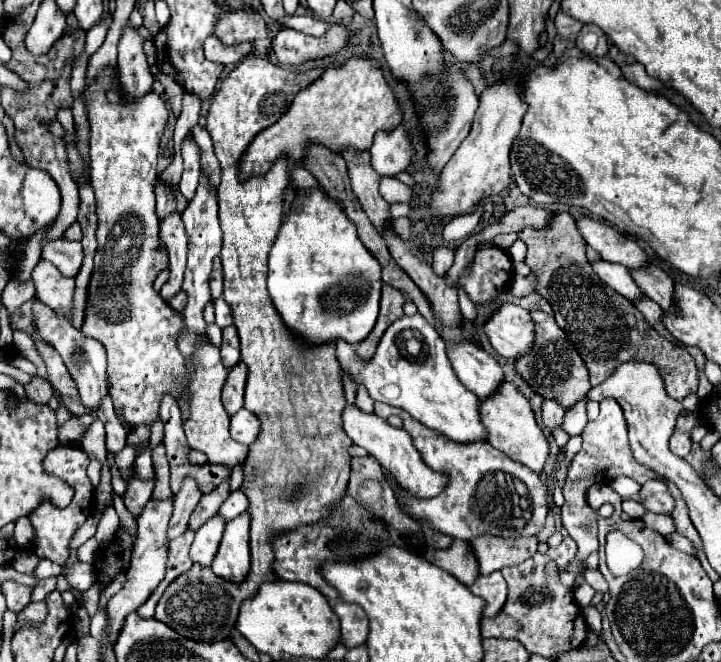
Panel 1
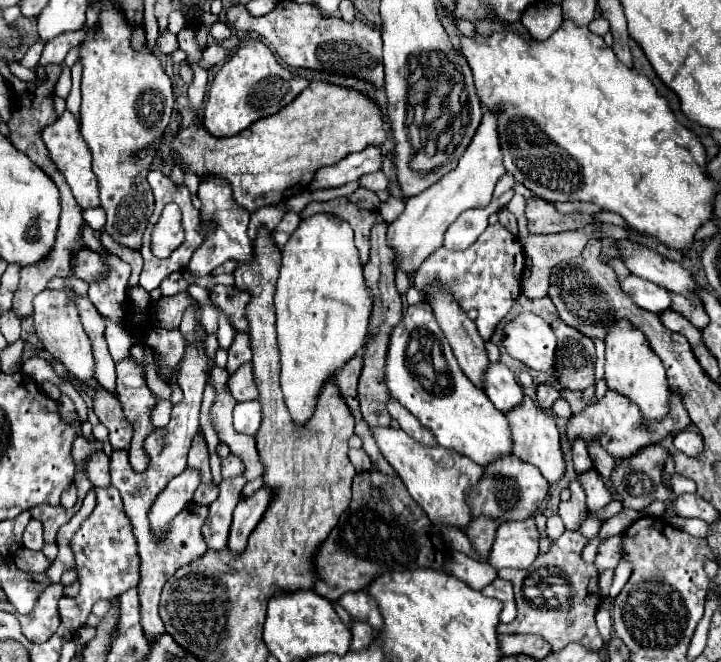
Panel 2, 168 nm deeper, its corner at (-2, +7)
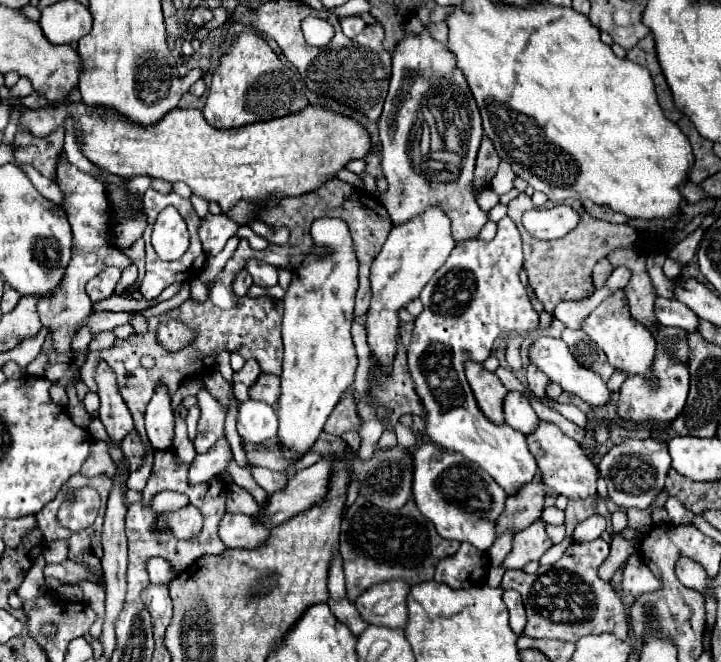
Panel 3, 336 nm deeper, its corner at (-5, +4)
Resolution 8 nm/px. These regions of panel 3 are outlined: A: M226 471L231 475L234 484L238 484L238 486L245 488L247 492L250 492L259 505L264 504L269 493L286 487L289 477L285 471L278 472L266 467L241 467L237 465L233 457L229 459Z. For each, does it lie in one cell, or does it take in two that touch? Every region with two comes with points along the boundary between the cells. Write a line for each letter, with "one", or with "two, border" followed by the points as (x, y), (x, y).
A: two, border (249, 466), (252, 478), (268, 494)

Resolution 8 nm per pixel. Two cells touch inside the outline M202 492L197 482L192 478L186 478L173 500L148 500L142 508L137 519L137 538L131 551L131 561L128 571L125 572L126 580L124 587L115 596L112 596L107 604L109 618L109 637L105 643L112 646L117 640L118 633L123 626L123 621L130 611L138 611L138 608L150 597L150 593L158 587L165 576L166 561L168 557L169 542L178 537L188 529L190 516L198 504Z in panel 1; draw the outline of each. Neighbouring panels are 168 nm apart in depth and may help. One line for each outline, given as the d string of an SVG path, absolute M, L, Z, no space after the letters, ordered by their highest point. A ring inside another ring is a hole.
M186 478L173 498L173 511L168 523L167 542L172 542L187 532L190 516L201 497L202 492L200 492L197 482L192 478Z
M148 500L142 508L137 519L137 538L131 551L131 561L128 571L125 572L124 587L115 596L112 596L107 604L109 618L109 637L105 643L112 646L117 640L118 633L123 626L123 621L130 611L138 611L138 608L150 597L150 593L158 587L165 576L166 561L168 557L169 542L167 542L168 523L173 511L173 500Z

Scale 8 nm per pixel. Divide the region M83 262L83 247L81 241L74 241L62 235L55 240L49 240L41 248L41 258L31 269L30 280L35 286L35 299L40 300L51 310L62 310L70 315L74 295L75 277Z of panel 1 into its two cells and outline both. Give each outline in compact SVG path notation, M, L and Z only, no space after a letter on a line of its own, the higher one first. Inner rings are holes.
M62 235L55 240L49 240L41 248L41 257L57 266L58 270L75 279L83 262L83 247L81 241L74 241Z
M41 257L31 269L30 280L35 286L35 299L51 310L62 310L70 315L75 279L64 276L52 262Z

